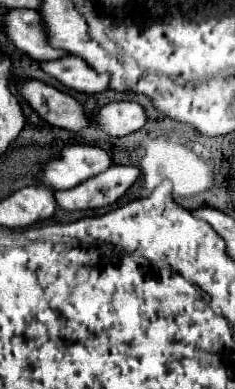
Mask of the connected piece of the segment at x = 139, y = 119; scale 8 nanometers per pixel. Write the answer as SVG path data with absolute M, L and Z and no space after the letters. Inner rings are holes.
M109 102L95 112L95 122L109 136L127 136L145 124L145 112L137 102Z

